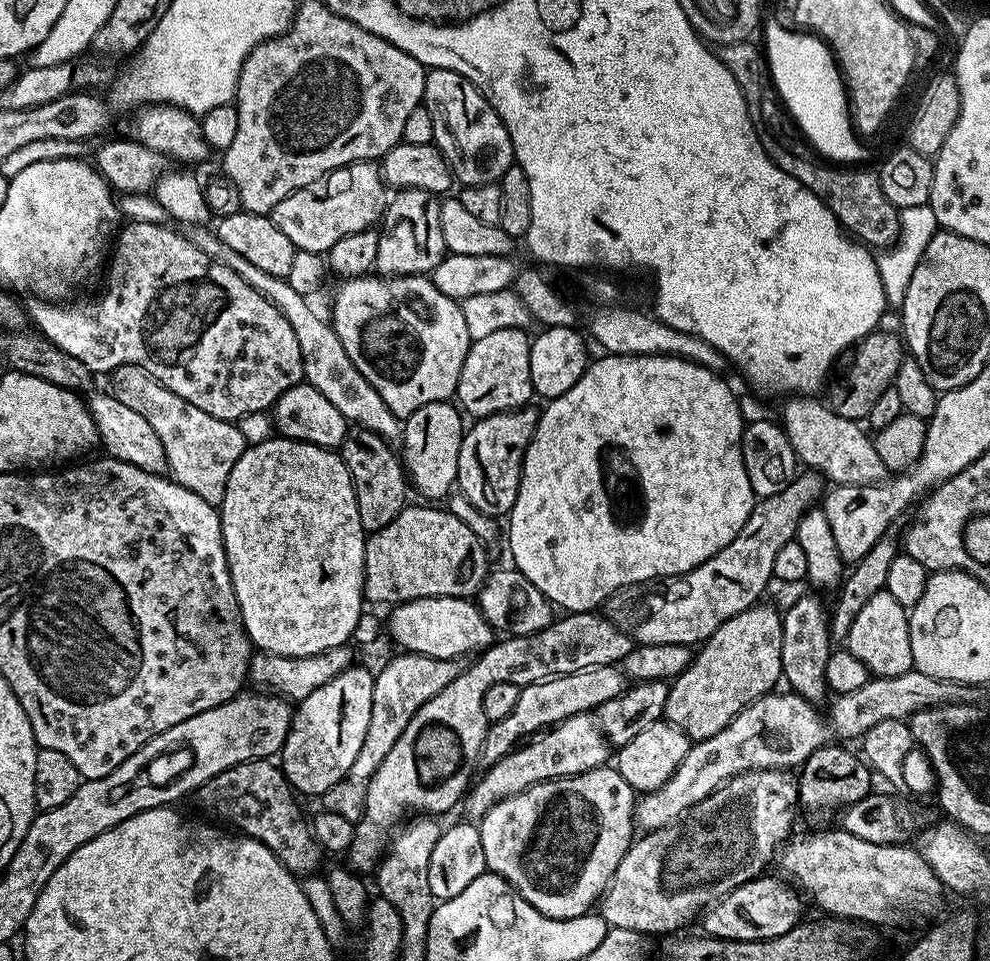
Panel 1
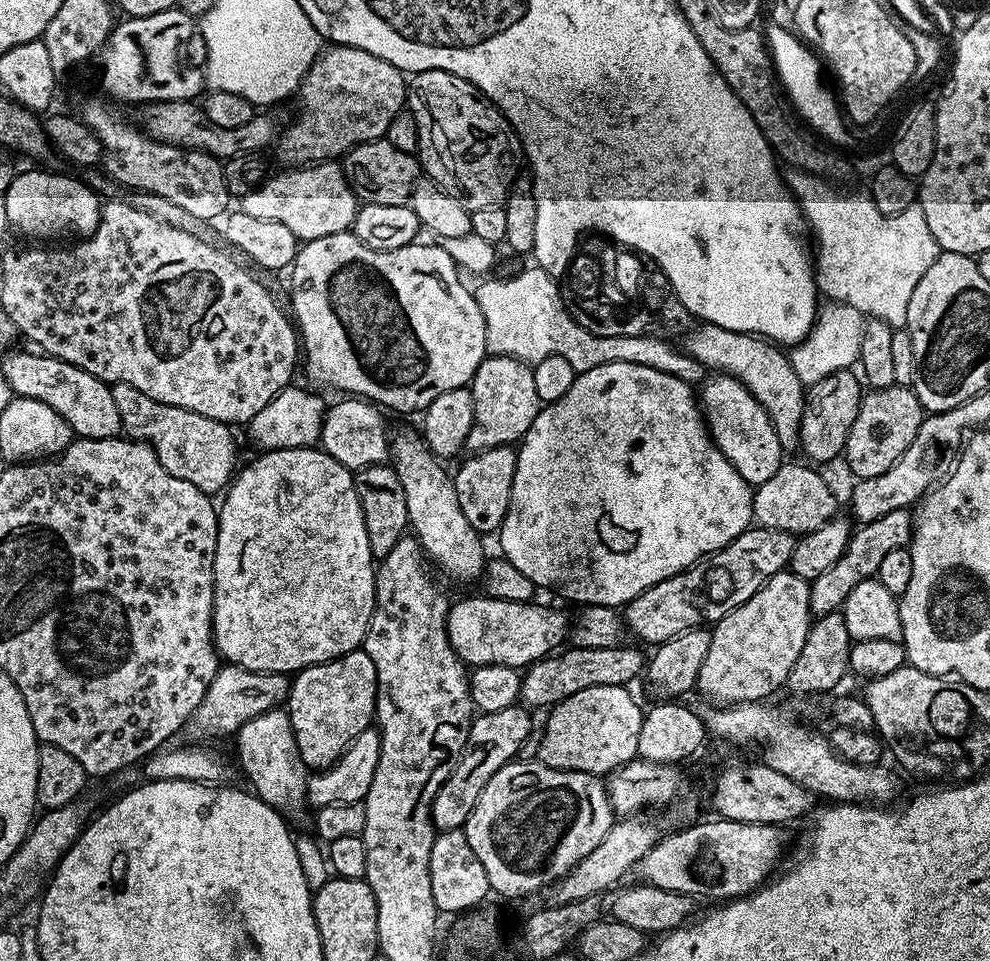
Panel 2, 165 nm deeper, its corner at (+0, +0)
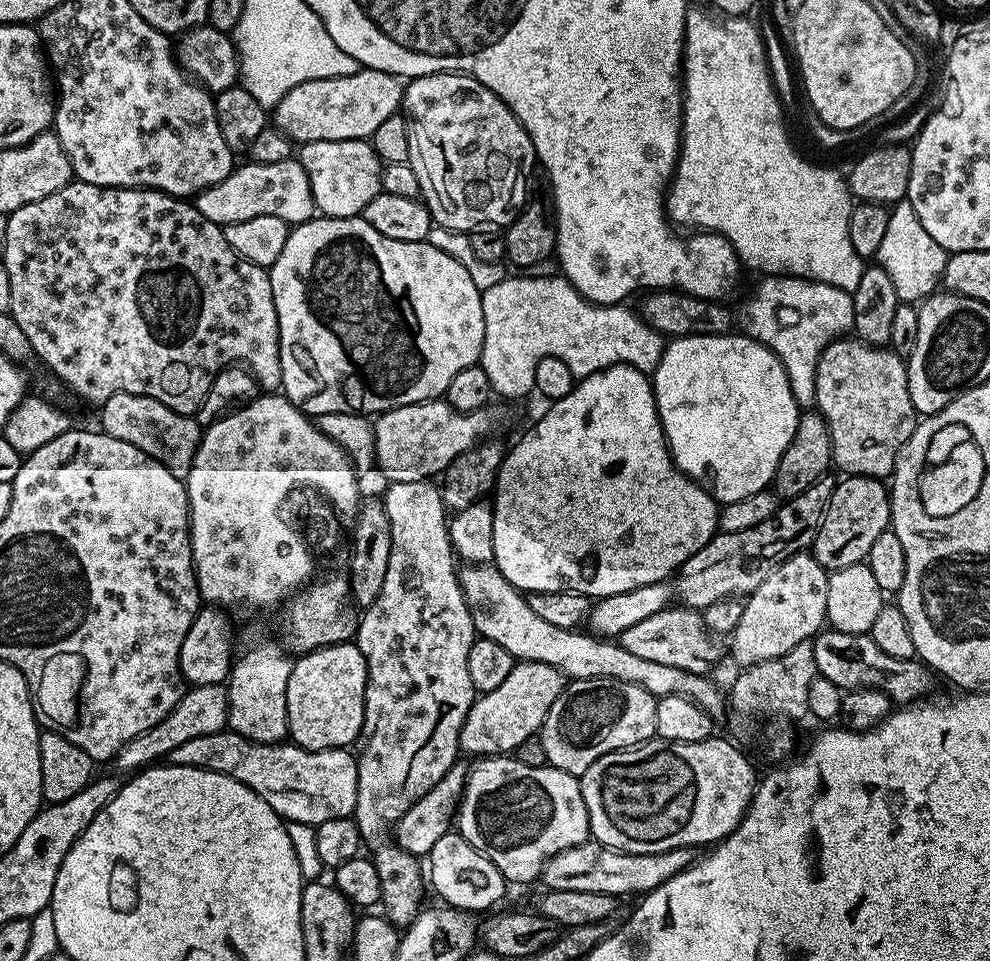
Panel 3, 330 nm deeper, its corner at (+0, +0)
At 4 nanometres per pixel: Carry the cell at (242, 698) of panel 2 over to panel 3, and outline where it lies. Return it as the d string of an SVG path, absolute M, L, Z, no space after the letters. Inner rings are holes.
M198 684L189 687L181 695L174 710L170 710L170 714L166 714L166 718L162 718L162 722L158 722L158 726L150 726L150 730L146 730L146 734L138 734L138 738L134 738L122 746L120 753L114 757L114 765L116 764L117 768L115 771L130 774L135 770L143 770L155 765L168 757L170 750L182 746L182 742L190 742L190 738L202 738L206 734L225 731L227 722L228 693L221 685Z

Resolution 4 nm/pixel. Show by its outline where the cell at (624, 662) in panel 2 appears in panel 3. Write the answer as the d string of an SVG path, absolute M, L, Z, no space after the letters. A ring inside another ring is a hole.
M525 660L517 662L506 682L495 690L477 695L460 735L461 753L487 758L497 754L515 753L516 747L526 738L537 735L544 724L550 706L566 686L566 677L554 666Z

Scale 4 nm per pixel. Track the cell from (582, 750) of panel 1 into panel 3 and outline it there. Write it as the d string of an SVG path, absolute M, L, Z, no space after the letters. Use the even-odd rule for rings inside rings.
M610 678L572 680L558 694L546 714L538 735L551 767L577 778L594 761L620 748L633 748L656 736L656 702L642 686Z

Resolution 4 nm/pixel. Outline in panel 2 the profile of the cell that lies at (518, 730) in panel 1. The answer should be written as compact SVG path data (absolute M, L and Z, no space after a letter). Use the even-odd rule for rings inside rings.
M513 704L506 710L481 713L473 719L464 753L460 756L452 775L448 776L447 782L436 792L432 804L433 825L439 831L461 829L469 814L473 812L474 804L485 788L486 782L502 765L511 763L517 757L519 748L526 742L529 732L534 728L527 711L529 712L527 707Z

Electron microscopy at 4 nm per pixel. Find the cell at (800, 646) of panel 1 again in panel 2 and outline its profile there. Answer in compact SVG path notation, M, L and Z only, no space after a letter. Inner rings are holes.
M899 508L890 514L882 514L882 518L878 518L877 520L861 523L859 527L860 529L857 532L855 529L851 533L842 558L838 558L838 562L834 562L834 566L830 566L830 570L826 570L823 574L818 574L818 578L811 581L810 606L812 607L813 617L827 616L835 613L837 610L843 609L844 600L850 594L850 590L854 590L854 586L858 586L858 582L873 579L878 566L882 566L882 558L886 558L886 554L890 554L890 550L908 548L914 531L914 516L911 511Z

